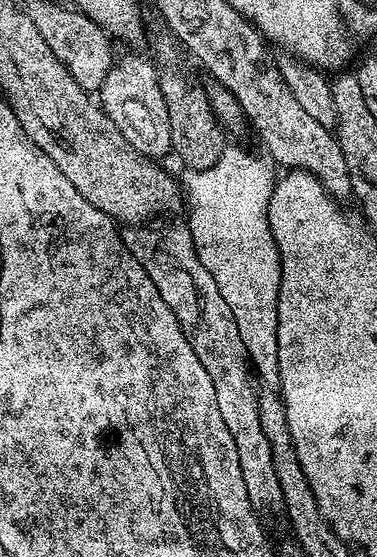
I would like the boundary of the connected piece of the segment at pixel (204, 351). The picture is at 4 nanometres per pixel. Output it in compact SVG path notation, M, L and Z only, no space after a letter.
M154 218L148 222L130 223L120 229L121 237L135 262L147 270L147 278L155 282L159 298L171 306L187 342L191 342L191 350L195 350L199 362L203 362L203 370L211 374L223 422L227 422L227 430L231 430L239 450L239 466L243 470L243 483L247 485L251 506L259 514L273 512L276 508L278 511L283 505L283 490L279 490L279 477L271 462L271 446L259 422L259 392L253 389L254 377L246 341L241 339L237 319L231 306L227 306L227 298L219 294L215 278L211 278L207 266L203 266L195 254L188 223L177 219L181 218Z

